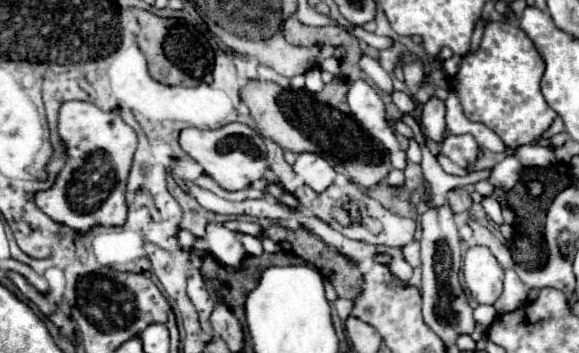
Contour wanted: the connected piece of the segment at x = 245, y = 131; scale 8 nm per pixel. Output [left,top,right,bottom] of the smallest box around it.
[179,122,267,190]

